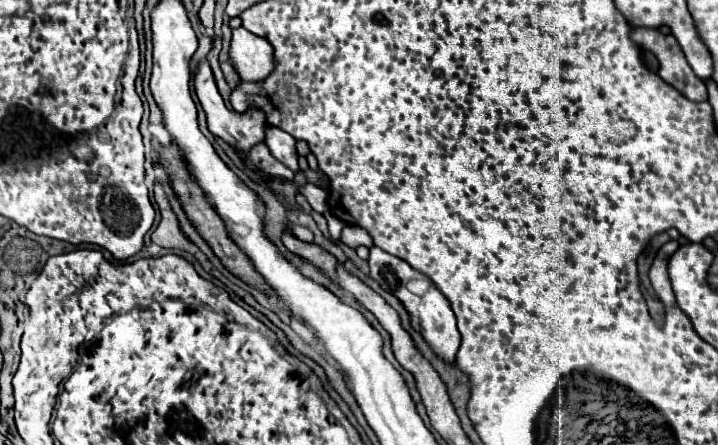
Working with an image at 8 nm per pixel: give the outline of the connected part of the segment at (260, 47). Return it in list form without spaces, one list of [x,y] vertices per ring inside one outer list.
[[[245,28],[233,30],[229,56],[237,74],[245,82],[263,80],[275,68],[273,46],[265,38],[259,38]]]

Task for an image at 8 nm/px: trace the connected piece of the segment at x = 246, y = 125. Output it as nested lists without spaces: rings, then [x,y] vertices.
[[[201,62],[197,74],[195,74],[195,92],[197,92],[197,98],[207,114],[207,124],[209,124],[209,130],[219,136],[221,140],[225,140],[231,148],[235,148],[237,152],[245,154],[247,150],[264,141],[265,128],[267,128],[267,120],[265,120],[265,114],[261,114],[259,108],[251,108],[251,110],[245,110],[245,112],[235,112],[235,110],[229,110],[215,86],[215,78],[213,78],[213,72],[209,68],[209,62]]]

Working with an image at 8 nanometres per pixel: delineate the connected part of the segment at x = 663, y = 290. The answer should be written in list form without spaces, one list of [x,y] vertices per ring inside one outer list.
[[[669,240],[667,244],[663,244],[653,260],[653,266],[649,270],[649,278],[651,278],[651,284],[653,284],[653,290],[655,294],[659,296],[659,300],[667,306],[667,308],[673,308],[677,306],[675,302],[675,294],[673,294],[673,288],[671,288],[671,280],[669,280],[669,274],[667,274],[667,260],[669,256],[679,248],[679,242],[675,240]]]

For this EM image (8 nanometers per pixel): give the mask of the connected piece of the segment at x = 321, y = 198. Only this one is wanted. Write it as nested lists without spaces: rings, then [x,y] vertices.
[[[303,184],[303,186],[299,186],[299,192],[307,198],[307,202],[311,204],[311,208],[315,210],[315,212],[325,212],[325,208],[327,208],[327,192],[323,192],[323,188],[319,188],[319,186],[313,186],[313,184]]]

